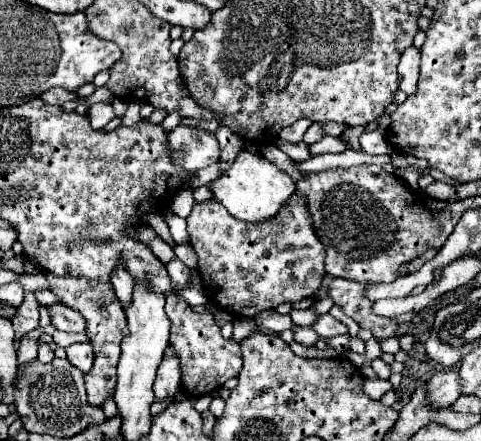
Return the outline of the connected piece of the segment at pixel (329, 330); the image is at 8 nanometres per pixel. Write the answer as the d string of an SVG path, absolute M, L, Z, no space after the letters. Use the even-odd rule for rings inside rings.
M329 313L320 315L319 319L313 325L313 329L319 333L319 335L341 335L341 333L347 333L347 327L337 321L335 317L331 317Z

